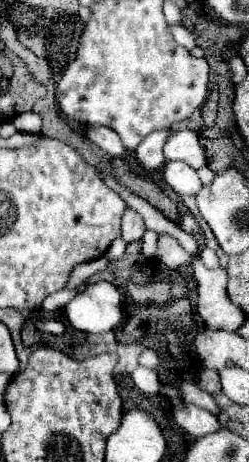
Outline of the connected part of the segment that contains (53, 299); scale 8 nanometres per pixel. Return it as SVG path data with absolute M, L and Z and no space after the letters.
M61 289L61 291L53 293L53 295L49 295L49 297L41 303L41 307L43 307L45 311L57 311L57 309L63 309L63 305L69 301L69 297L73 297L73 293L77 293L77 291Z

